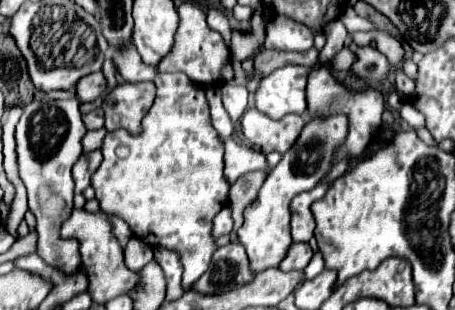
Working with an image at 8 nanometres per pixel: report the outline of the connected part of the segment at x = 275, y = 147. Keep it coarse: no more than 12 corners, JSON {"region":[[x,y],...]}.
{"region":[[256,107],[242,115],[242,135],[262,153],[286,153],[304,117],[270,119]]}

